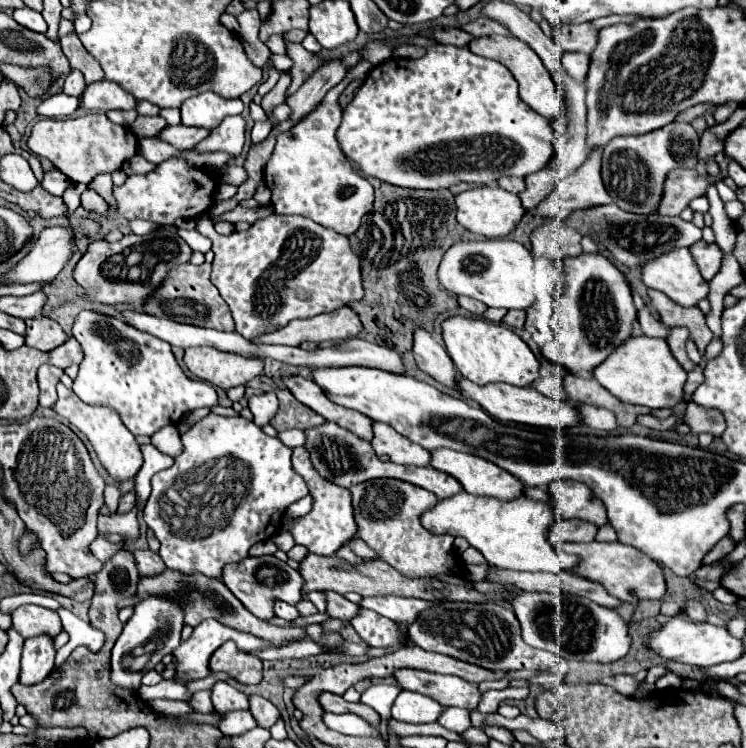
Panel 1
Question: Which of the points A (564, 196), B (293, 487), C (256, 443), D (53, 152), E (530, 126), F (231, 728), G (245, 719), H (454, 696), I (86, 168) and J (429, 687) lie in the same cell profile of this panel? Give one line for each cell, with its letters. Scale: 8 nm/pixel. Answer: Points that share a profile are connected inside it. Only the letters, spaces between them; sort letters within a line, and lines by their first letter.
A
B C
D I
E
F G
H J

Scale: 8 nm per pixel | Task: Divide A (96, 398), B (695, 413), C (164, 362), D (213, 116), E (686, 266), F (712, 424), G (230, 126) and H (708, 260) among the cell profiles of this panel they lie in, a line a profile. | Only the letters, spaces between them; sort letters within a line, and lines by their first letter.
A C
B F
D
E
G
H

